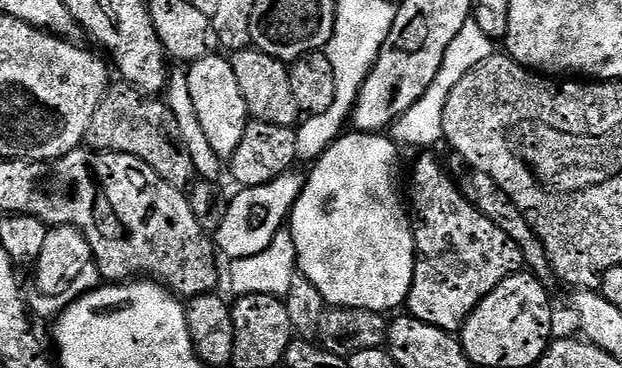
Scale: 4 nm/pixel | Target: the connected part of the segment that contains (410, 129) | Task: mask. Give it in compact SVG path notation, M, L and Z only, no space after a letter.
M468 20L467 25L461 30L461 34L457 34L457 38L453 38L443 59L441 70L437 74L437 78L433 78L429 90L425 90L423 97L409 110L405 110L403 116L394 121L394 139L400 145L412 144L415 148L423 148L419 150L427 150L430 149L427 148L430 144L440 143L443 140L445 102L449 102L449 94L453 94L453 86L457 86L457 82L461 82L461 78L465 78L465 74L469 74L469 70L473 70L473 66L477 66L477 62L485 62L485 58L492 55L493 41L485 34L485 30L481 30L481 26L477 26L475 20Z

